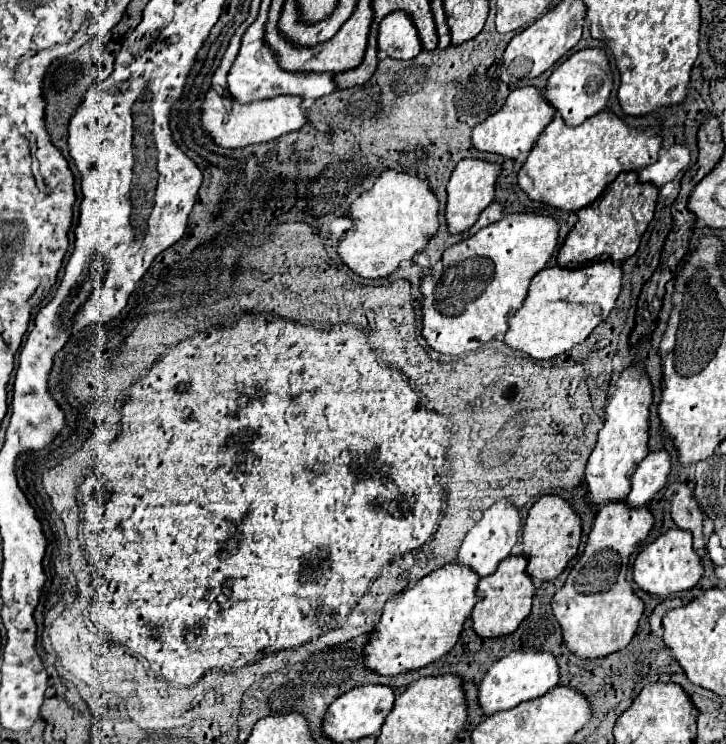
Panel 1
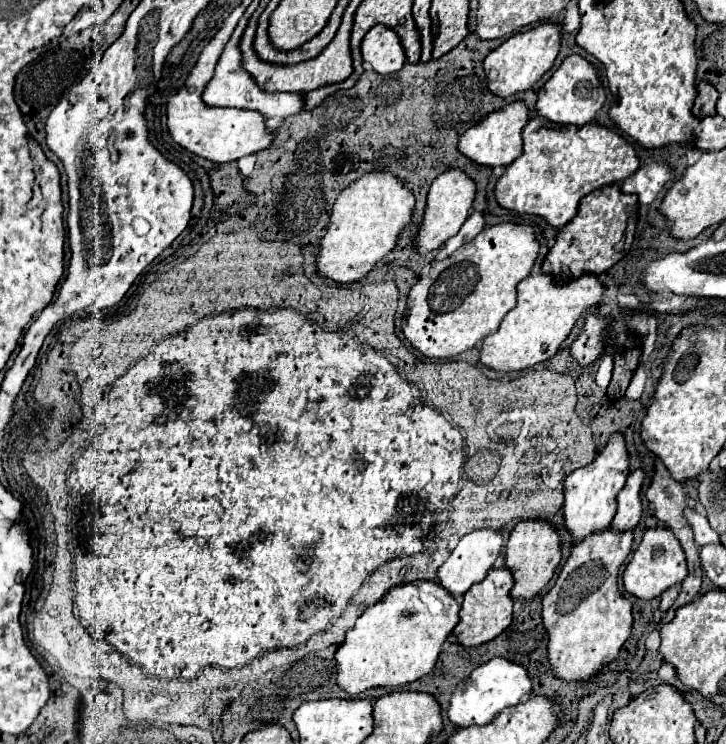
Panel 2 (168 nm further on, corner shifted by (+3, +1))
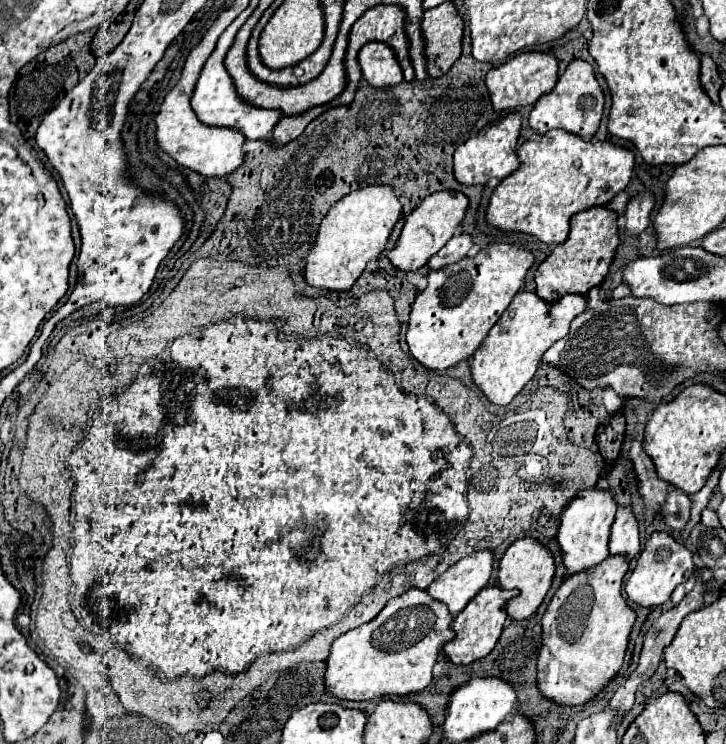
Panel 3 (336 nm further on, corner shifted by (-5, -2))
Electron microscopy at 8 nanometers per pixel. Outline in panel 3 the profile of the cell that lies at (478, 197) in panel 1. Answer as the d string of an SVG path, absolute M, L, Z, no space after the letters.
M438 191L426 197L406 219L402 235L392 251L388 251L388 259L392 261L394 267L400 267L404 271L414 271L422 265L428 263L428 259L438 253L450 237L454 237L456 229L464 221L464 215L468 211L470 199L462 195L460 191Z

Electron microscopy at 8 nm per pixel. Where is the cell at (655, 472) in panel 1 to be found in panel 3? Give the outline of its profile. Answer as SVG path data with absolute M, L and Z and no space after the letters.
M620 507L616 513L616 521L610 533L610 553L622 553L634 557L640 549L640 531L638 519L632 507Z

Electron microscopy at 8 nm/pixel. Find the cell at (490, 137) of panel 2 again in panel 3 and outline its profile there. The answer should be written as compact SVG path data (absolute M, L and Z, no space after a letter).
M508 113L506 117L478 131L474 137L470 137L454 151L454 177L464 185L484 185L490 177L504 179L510 173L514 173L516 167L520 165L520 159L516 153L520 129L522 129L522 115Z

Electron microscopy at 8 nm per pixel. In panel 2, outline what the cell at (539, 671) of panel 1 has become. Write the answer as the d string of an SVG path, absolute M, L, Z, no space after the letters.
M494 658L478 668L472 670L468 682L464 680L452 694L450 706L448 706L448 718L454 726L484 726L492 722L504 708L516 706L518 702L526 700L532 692L532 682L528 678L528 672L520 664L512 664L504 658Z

